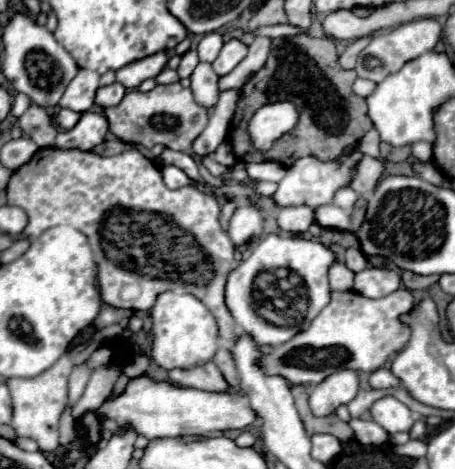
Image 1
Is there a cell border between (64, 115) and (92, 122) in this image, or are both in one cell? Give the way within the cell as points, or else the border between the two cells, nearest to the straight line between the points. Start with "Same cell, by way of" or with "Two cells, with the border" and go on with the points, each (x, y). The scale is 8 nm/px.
Two cells, with the border (60, 131), (72, 129), (72, 127), (74, 127), (74, 125), (76, 125), (76, 123), (80, 120), (81, 114)

